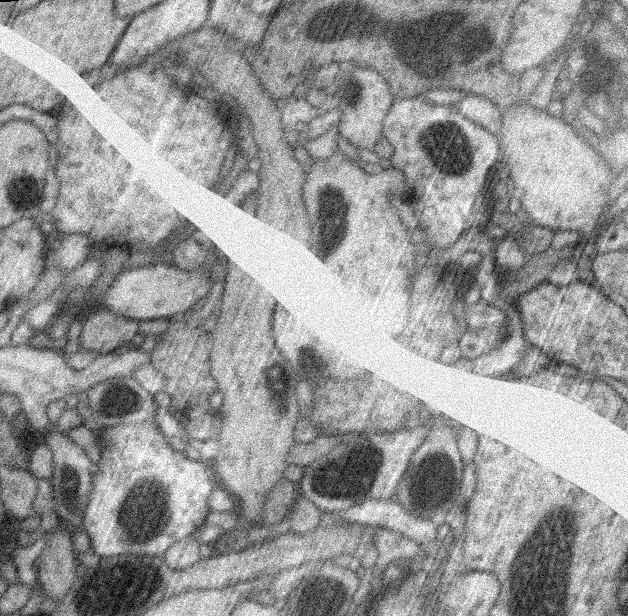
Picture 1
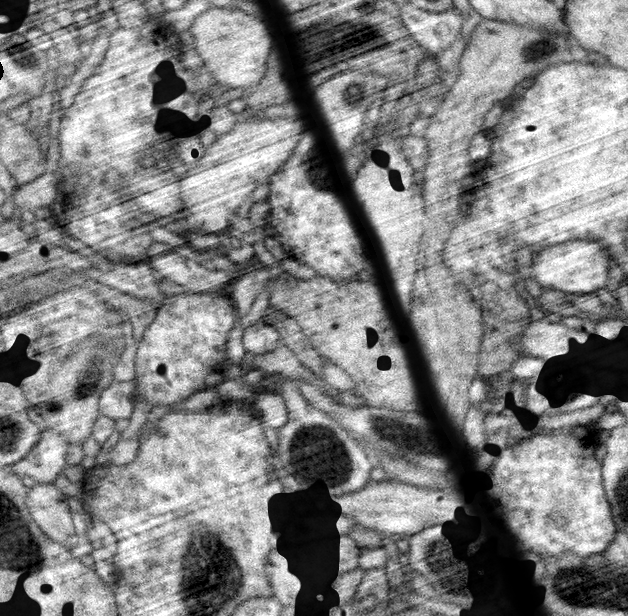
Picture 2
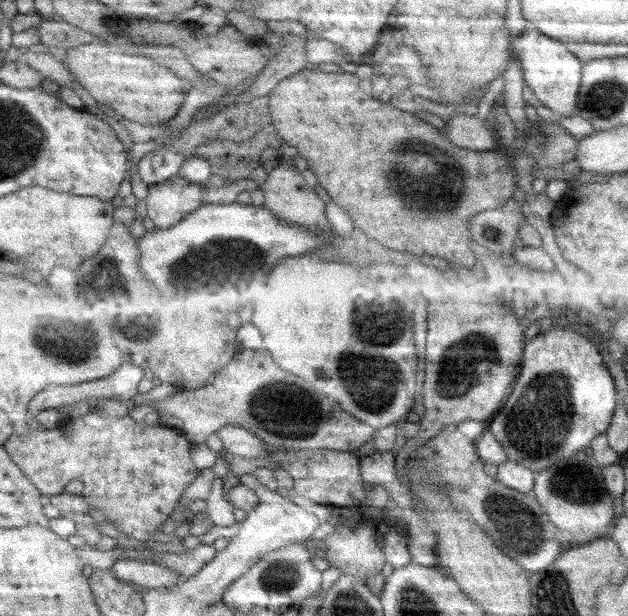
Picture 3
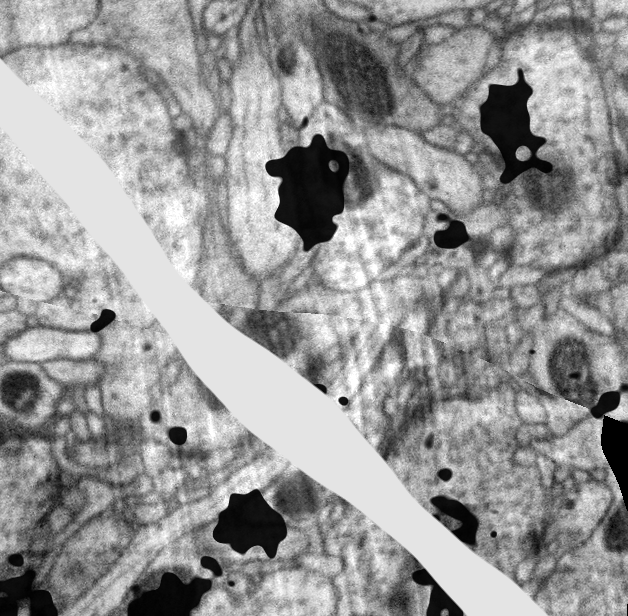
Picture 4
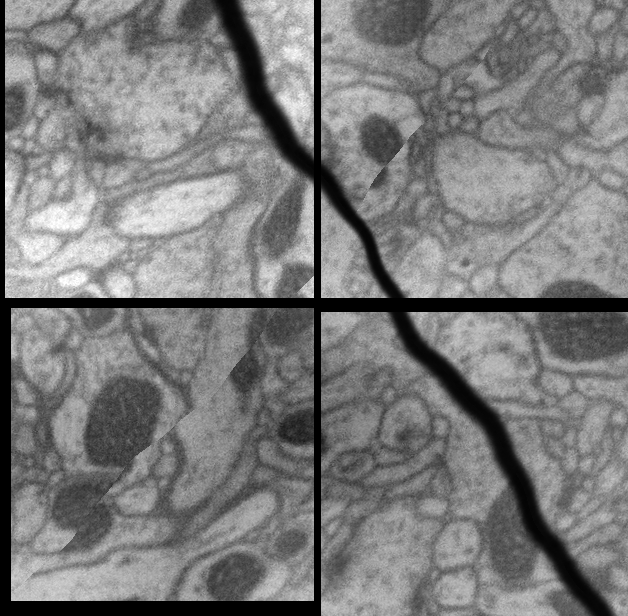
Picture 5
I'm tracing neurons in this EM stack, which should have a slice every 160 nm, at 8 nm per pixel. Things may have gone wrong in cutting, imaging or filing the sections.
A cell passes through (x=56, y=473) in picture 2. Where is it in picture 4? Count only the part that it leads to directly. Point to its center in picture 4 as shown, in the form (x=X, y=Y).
(x=582, y=447)

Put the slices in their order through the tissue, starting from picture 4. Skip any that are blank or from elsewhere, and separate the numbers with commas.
4, 2, 1, 5, 3

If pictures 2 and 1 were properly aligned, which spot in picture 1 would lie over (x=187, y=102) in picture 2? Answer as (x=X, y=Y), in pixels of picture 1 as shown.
(x=580, y=66)

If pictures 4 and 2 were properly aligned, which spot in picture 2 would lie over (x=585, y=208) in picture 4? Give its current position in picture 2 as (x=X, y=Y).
(x=85, y=199)

